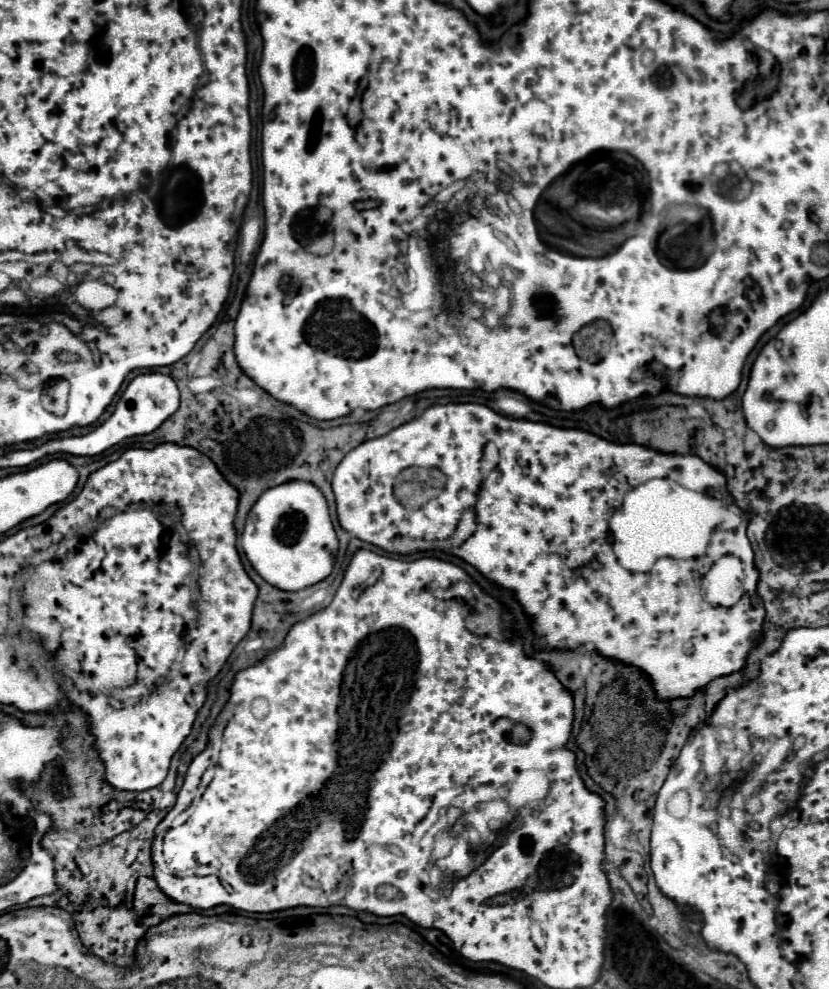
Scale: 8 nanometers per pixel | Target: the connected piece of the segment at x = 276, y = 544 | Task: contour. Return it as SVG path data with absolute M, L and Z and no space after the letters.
M290 481L264 491L246 517L240 543L256 573L282 591L300 591L326 579L338 553L328 503L320 489L306 481Z

